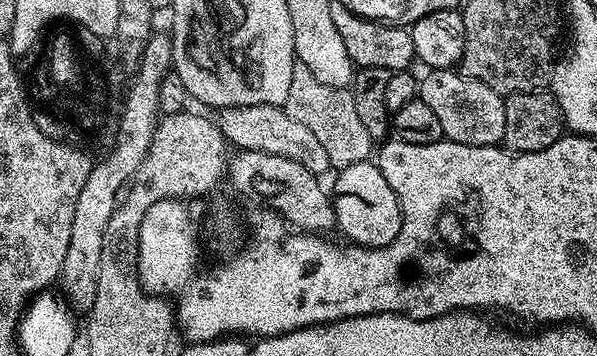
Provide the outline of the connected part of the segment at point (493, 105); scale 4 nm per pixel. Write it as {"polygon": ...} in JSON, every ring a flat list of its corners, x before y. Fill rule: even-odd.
{"polygon":[[432,69,417,81,418,100,435,112,444,138,473,147,499,145,505,135,505,97,455,69]]}

